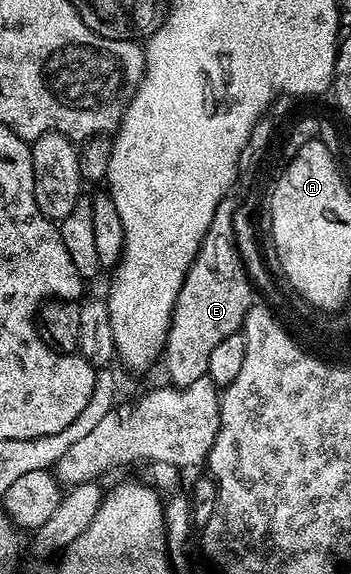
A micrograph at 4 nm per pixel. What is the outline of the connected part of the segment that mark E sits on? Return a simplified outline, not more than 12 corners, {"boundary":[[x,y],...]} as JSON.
{"boundary":[[225,199],[176,300],[162,365],[173,386],[208,376],[243,330],[254,286]]}

